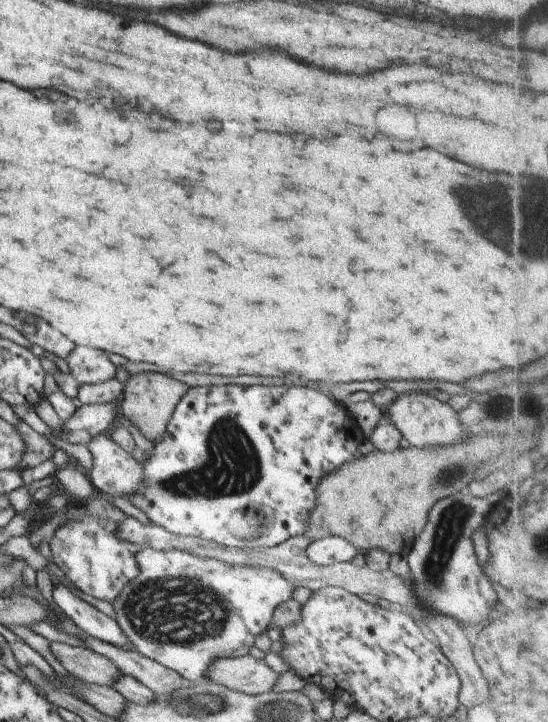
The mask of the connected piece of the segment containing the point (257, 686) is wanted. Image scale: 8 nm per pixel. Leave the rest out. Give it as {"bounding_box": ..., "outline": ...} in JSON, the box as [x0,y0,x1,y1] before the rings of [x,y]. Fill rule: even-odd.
{"bounding_box":[205,655,278,695],"outline":[[[246,655],[215,660],[206,668],[205,678],[245,695],[259,695],[270,692],[278,676],[263,660]]]}

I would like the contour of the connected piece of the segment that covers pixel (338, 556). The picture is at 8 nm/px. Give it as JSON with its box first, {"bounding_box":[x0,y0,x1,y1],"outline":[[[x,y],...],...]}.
{"bounding_box":[304,536,358,566],"outline":[[[326,536],[311,541],[304,553],[311,562],[325,566],[333,563],[349,562],[358,553],[358,550],[343,538]]]}

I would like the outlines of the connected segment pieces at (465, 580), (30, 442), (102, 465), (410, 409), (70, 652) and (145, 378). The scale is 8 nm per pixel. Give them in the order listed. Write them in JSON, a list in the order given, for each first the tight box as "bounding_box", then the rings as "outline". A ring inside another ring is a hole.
[{"bounding_box":[406,491,507,626],"outline":[[[504,491],[486,498],[459,492],[437,500],[427,512],[427,522],[406,554],[411,590],[417,605],[431,615],[449,616],[459,624],[487,626],[497,609],[507,601],[489,582],[475,557],[470,536],[481,529],[487,514],[498,504]]]},{"bounding_box":[16,418,56,471],"outline":[[[20,418],[17,420],[16,428],[23,438],[25,450],[21,454],[21,460],[17,464],[17,471],[22,471],[25,468],[31,468],[36,464],[41,464],[45,460],[49,460],[53,456],[56,448],[51,446],[42,435],[31,429]]]},{"bounding_box":[86,434,143,499],"outline":[[[103,434],[93,436],[93,438],[87,442],[86,447],[91,454],[91,460],[93,460],[93,466],[87,473],[89,477],[88,480],[99,492],[103,492],[111,498],[120,497],[128,499],[133,492],[137,492],[139,488],[143,488],[143,486],[141,486],[141,480],[143,480],[141,464],[130,454],[121,450],[121,448],[111,439],[107,438],[107,436],[103,436]]]},{"bounding_box":[387,392,471,448],"outline":[[[431,392],[399,393],[389,402],[387,412],[401,436],[415,448],[449,447],[470,438],[471,433],[461,426],[456,413],[445,403],[441,404]]]},{"bounding_box":[51,642,122,687],"outline":[[[51,642],[53,658],[67,674],[85,684],[111,687],[122,673],[107,659],[85,647],[73,647]]]},{"bounding_box":[117,371,189,441],"outline":[[[145,371],[129,375],[119,394],[117,411],[141,432],[143,438],[156,441],[163,436],[169,418],[175,410],[175,405],[189,389],[186,384],[173,378],[167,378],[165,374],[159,374],[159,372]]]}]

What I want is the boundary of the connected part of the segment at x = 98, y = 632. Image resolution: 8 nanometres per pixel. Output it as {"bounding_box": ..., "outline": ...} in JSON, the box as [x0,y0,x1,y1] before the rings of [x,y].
{"bounding_box":[52,580,135,650],"outline":[[[69,580],[68,585],[62,581],[53,586],[52,599],[63,611],[65,617],[80,631],[89,637],[105,642],[117,649],[135,650],[126,635],[119,629],[113,619],[105,616],[87,602],[79,598],[72,589],[79,591]]]}

